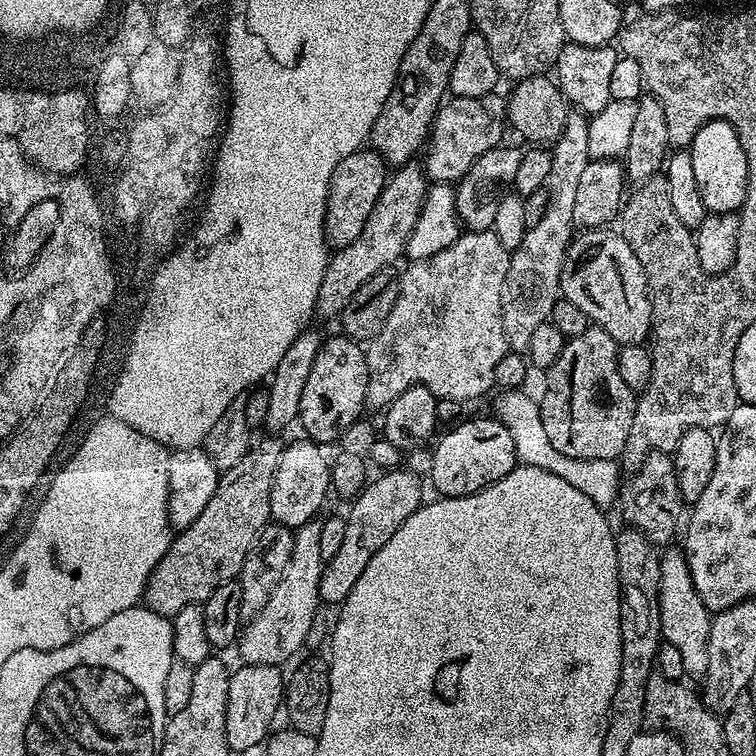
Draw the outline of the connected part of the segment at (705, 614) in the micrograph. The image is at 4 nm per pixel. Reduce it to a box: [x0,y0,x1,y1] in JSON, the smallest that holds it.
[658,546,713,677]

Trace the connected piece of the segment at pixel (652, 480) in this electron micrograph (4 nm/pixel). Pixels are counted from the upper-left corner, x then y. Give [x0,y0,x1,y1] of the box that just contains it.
[619,452,686,546]

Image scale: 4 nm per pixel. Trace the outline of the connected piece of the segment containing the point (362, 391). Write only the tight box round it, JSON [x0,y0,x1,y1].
[298,334,368,446]

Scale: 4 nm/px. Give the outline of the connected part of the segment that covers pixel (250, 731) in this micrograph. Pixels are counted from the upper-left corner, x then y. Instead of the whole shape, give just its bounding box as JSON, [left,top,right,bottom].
[226,664,286,750]

